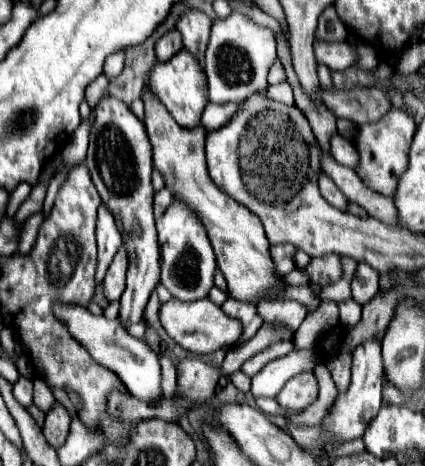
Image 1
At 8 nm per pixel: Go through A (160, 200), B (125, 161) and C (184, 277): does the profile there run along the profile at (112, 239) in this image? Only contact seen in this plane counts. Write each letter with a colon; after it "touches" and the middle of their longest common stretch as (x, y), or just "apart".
A: apart
B: touches (115, 220)
C: apart

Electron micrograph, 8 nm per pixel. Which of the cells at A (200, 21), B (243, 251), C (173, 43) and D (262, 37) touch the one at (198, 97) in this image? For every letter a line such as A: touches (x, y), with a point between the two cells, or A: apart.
A: touches (193, 55)
B: touches (167, 108)
C: touches (170, 57)
D: touches (207, 82)

